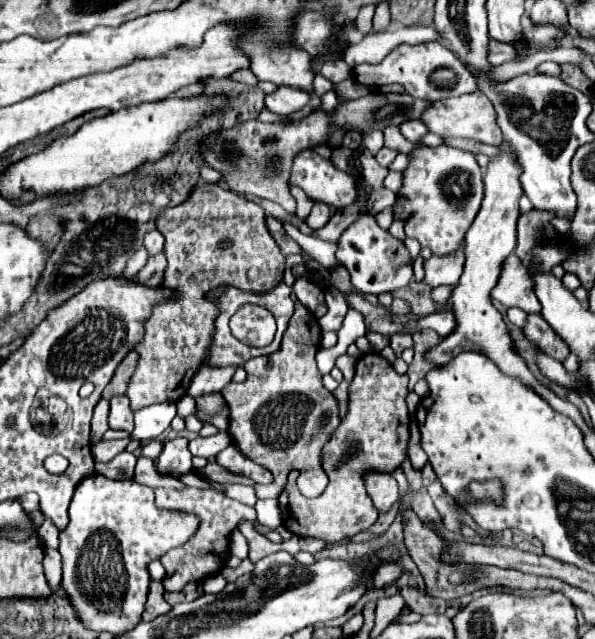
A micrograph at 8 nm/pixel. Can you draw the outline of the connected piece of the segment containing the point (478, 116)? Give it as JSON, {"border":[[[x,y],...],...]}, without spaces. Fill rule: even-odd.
{"border":[[[474,91],[468,95],[436,101],[424,111],[422,121],[426,123],[430,133],[436,133],[442,137],[464,137],[464,139],[474,139],[474,141],[488,143],[488,145],[500,145],[502,143],[502,131],[496,125],[494,107],[482,91]]]}

